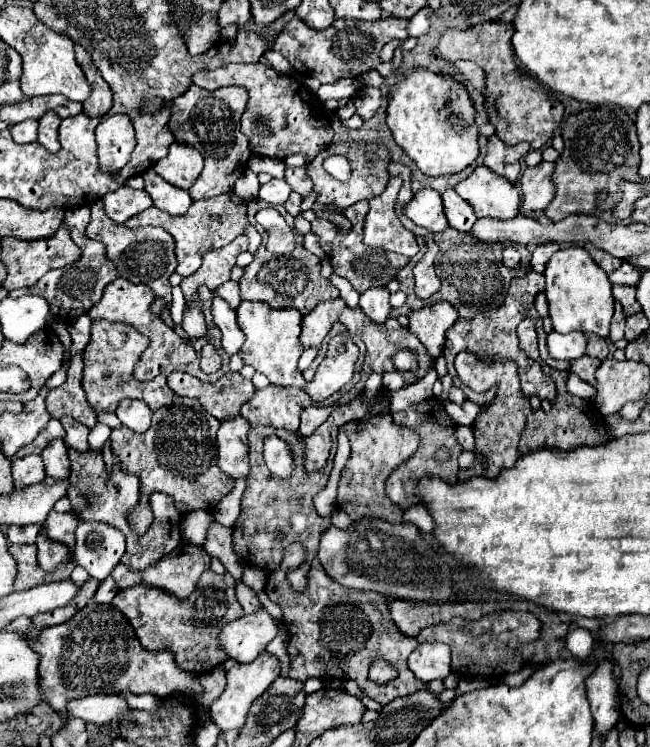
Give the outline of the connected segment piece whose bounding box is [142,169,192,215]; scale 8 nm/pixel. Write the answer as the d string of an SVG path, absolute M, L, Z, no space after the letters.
M148 169L142 177L146 181L144 189L148 191L154 205L160 211L166 211L170 215L182 215L192 205L192 199L188 195L188 191L182 191L182 189L170 185L170 183L166 183L154 169Z

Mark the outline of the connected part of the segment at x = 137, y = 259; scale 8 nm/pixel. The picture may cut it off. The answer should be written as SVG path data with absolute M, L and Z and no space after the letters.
M96 201L92 207L92 219L86 227L86 235L90 239L102 241L106 245L106 255L114 261L114 265L120 271L120 277L126 277L134 283L144 283L152 287L156 297L164 299L170 307L172 293L170 293L170 281L168 277L176 271L176 255L174 255L174 239L170 233L166 233L162 227L140 227L140 229L128 229L124 225L116 225L102 207L102 201Z

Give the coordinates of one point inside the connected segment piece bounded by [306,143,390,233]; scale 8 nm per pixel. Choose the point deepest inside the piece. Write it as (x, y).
(369, 177)

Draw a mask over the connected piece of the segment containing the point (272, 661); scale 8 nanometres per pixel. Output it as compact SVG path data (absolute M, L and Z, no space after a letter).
M262 651L252 663L246 663L246 665L234 665L226 677L228 677L228 685L224 689L224 693L210 705L210 719L212 723L220 729L220 731L228 731L228 729L238 729L242 727L244 719L246 719L246 713L252 705L252 701L256 697L260 697L268 687L270 683L280 675L280 661L270 655L268 651Z

